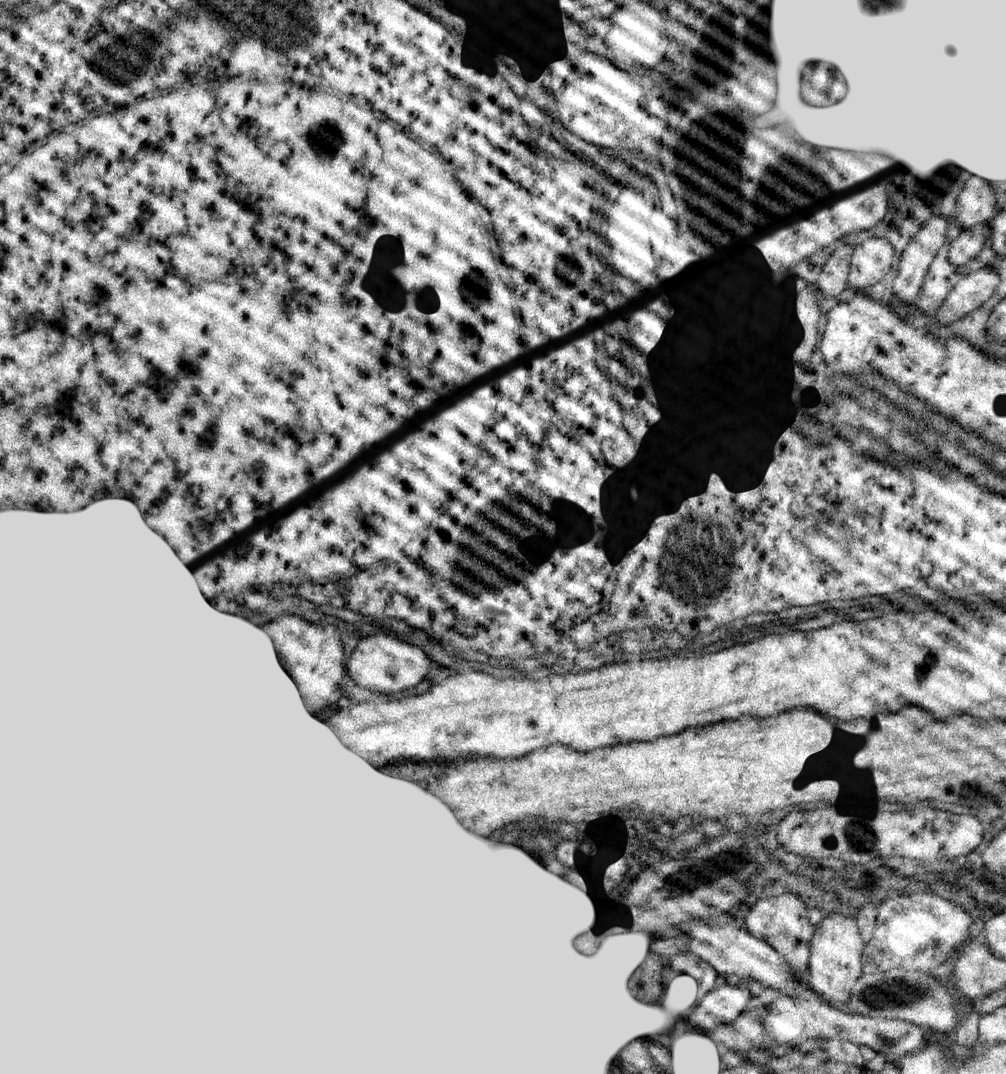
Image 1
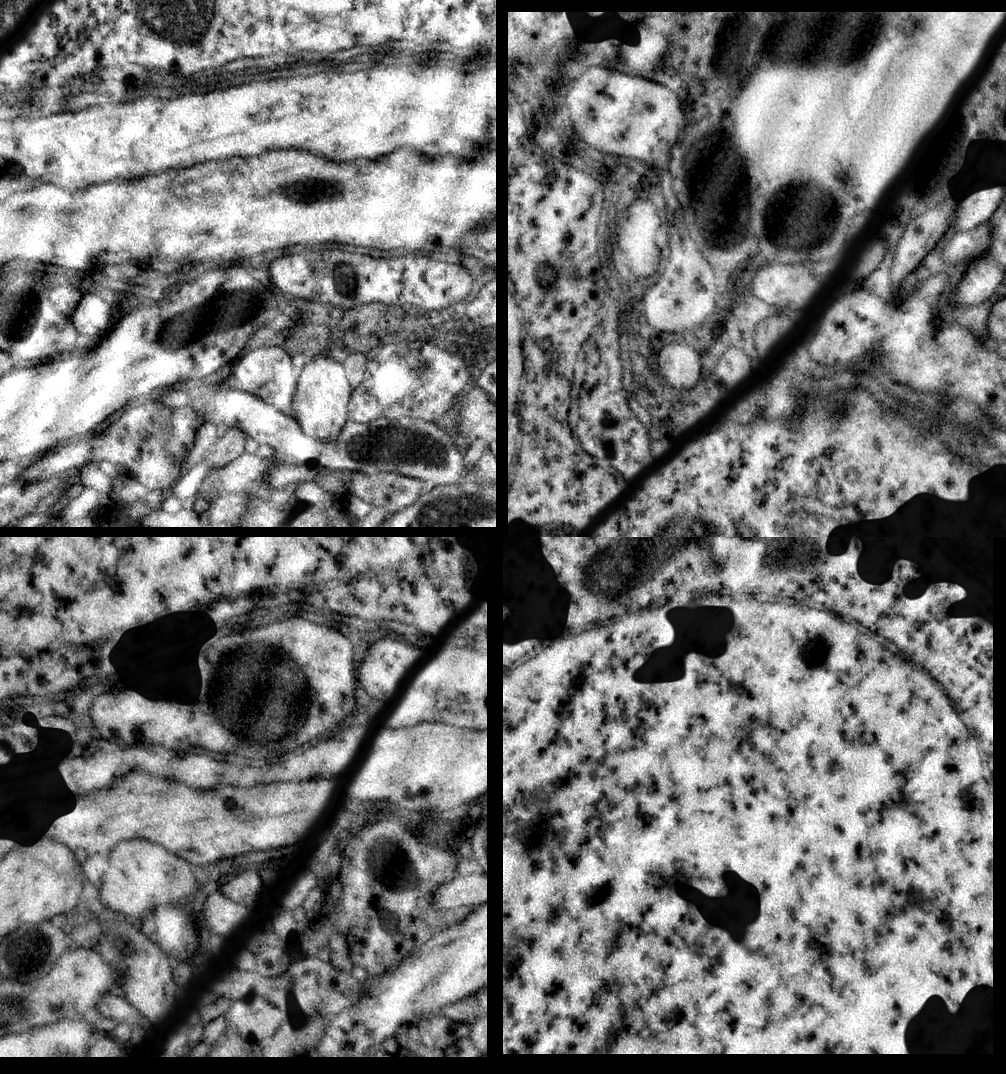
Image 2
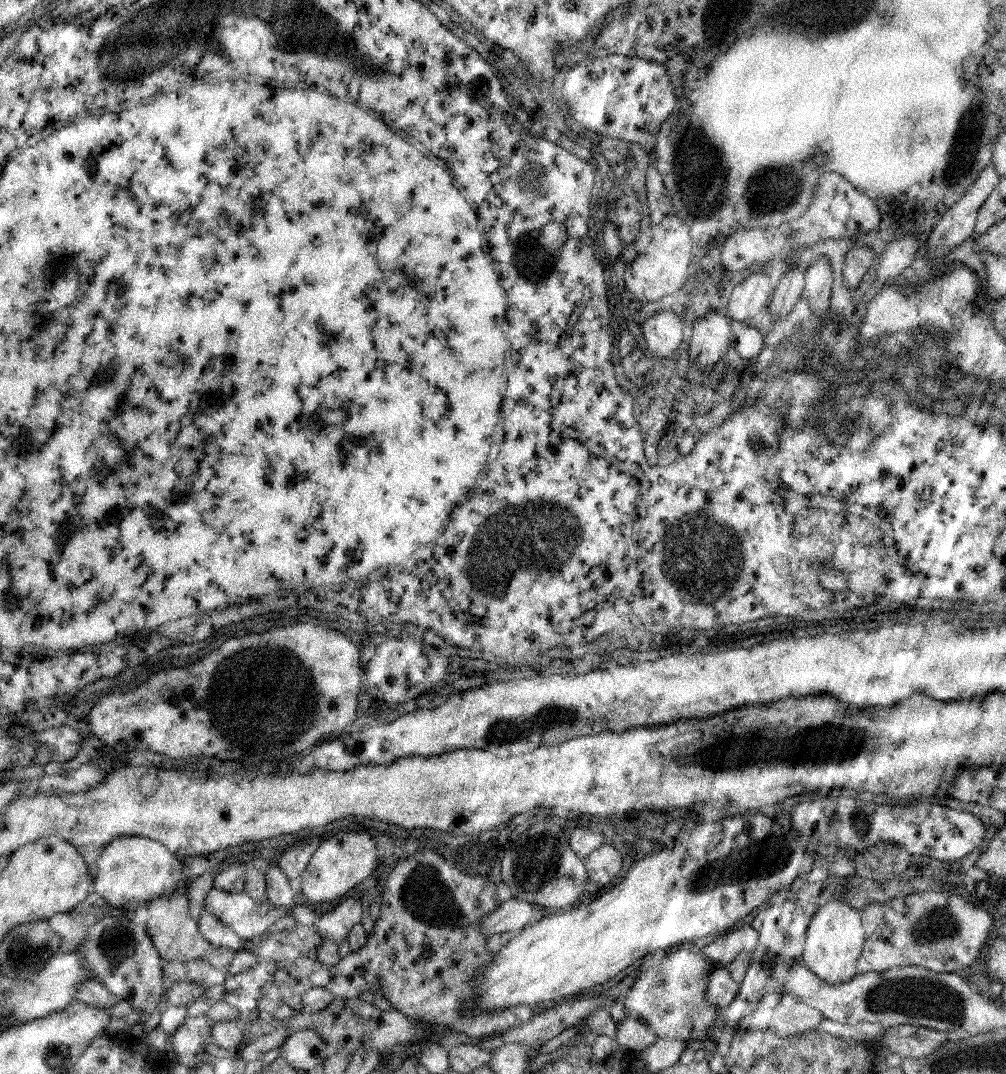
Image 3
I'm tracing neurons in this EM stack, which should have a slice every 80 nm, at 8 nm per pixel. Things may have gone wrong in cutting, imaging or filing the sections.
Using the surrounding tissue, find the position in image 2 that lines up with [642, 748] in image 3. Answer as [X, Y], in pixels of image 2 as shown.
[122, 192]

